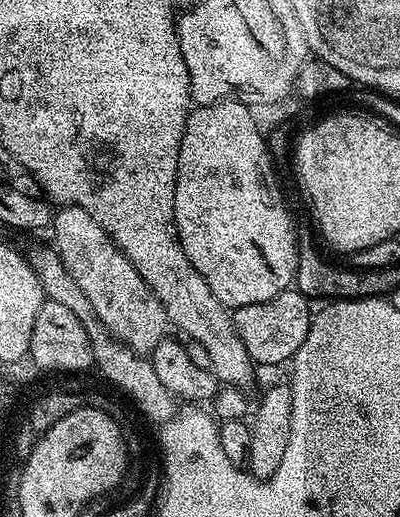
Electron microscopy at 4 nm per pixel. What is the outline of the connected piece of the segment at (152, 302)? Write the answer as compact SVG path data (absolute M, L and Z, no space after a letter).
M79 208L58 211L52 219L52 243L64 261L64 269L72 273L72 281L83 291L84 297L88 298L92 305L93 312L115 339L138 354L151 354L160 340L165 338L165 329L168 328L162 303L140 277L140 273L136 273L134 266L122 256L122 252L113 245L108 246L105 238L90 239L86 243L90 251L108 248L102 255L102 263L98 263L94 255L88 256L86 263L74 263L74 221L76 223L78 220L81 220Z

